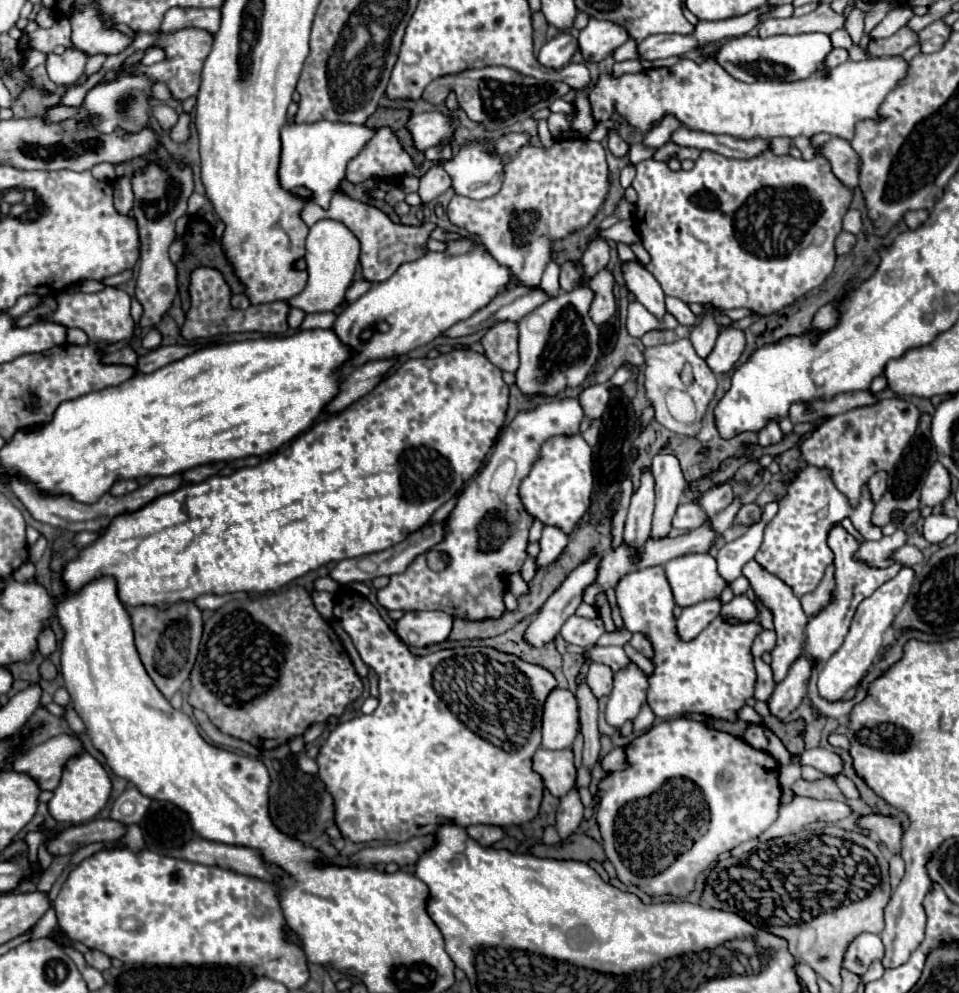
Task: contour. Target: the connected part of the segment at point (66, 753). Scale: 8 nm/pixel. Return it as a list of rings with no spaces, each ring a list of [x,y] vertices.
[[[60,734],[22,754],[14,762],[14,770],[28,772],[40,784],[42,790],[56,790],[68,760],[84,752],[86,750],[80,738],[70,734]]]

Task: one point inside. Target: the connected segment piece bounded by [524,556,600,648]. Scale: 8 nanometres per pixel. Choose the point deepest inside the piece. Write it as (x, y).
(545, 626)

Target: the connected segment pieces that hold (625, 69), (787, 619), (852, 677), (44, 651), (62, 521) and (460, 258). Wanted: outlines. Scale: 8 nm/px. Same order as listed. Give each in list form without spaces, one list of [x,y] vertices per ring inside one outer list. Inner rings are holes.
[[[626,60],[626,62],[614,64],[612,74],[614,76],[622,76],[622,74],[628,74],[628,72],[640,72],[640,70],[642,70],[642,64],[638,60]]]
[[[750,560],[744,568],[742,568],[742,574],[748,578],[756,598],[762,602],[762,606],[766,606],[772,616],[774,616],[774,630],[776,630],[776,646],[774,650],[770,652],[772,656],[772,670],[774,670],[774,676],[776,676],[776,682],[780,682],[790,664],[802,654],[802,642],[804,642],[804,624],[808,622],[808,616],[804,614],[802,606],[800,606],[800,600],[794,596],[792,588],[788,584],[784,584],[778,576],[770,574],[768,570],[764,570],[756,560]]]
[[[904,566],[898,572],[896,578],[892,578],[886,584],[882,584],[870,598],[866,598],[858,606],[858,610],[854,614],[854,620],[852,620],[852,626],[850,626],[850,632],[848,632],[844,644],[830,656],[830,660],[820,670],[820,678],[818,678],[820,696],[824,696],[828,700],[840,700],[850,688],[854,688],[860,682],[860,678],[864,676],[864,672],[872,666],[872,662],[878,656],[878,650],[882,646],[882,636],[884,636],[886,628],[894,622],[896,612],[900,612],[900,608],[904,606],[904,600],[908,598],[912,580],[914,580],[912,568]]]
[[[46,628],[46,630],[38,636],[38,650],[40,650],[40,654],[42,654],[44,658],[48,658],[48,656],[56,650],[56,646],[58,646],[56,636],[52,634],[52,630]]]
[[[174,474],[174,476],[160,476],[160,478],[154,478],[152,482],[148,482],[146,486],[130,492],[130,494],[124,494],[124,496],[110,496],[110,494],[104,494],[96,504],[80,504],[80,502],[74,502],[70,496],[44,496],[42,492],[36,492],[36,488],[32,488],[32,484],[24,484],[20,480],[10,480],[10,488],[12,492],[22,500],[22,504],[28,508],[28,512],[40,520],[40,522],[46,522],[50,526],[56,526],[64,532],[80,532],[80,530],[90,530],[90,532],[98,532],[102,528],[106,528],[112,520],[112,516],[120,514],[120,512],[134,512],[136,508],[142,508],[144,504],[148,504],[150,500],[154,500],[156,496],[160,494],[168,494],[168,492],[174,492],[182,486],[182,476],[180,474]]]
[[[470,236],[462,242],[448,244],[446,252],[428,252],[420,260],[402,264],[396,276],[374,284],[362,298],[346,306],[332,326],[340,342],[350,348],[350,358],[340,368],[354,368],[370,360],[388,360],[408,354],[442,336],[454,324],[470,318],[506,288],[510,282],[508,270],[492,260],[484,244],[476,246],[476,242],[478,236]],[[380,322],[386,322],[390,330],[380,332]],[[368,328],[372,330],[372,336],[362,340],[362,332]]]

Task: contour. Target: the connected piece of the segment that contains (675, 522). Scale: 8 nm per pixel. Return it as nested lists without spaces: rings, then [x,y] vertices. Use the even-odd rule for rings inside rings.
[[[682,502],[672,518],[672,526],[674,528],[682,528],[682,530],[692,530],[702,526],[706,520],[704,512],[700,512],[700,508],[696,508],[694,502]]]

